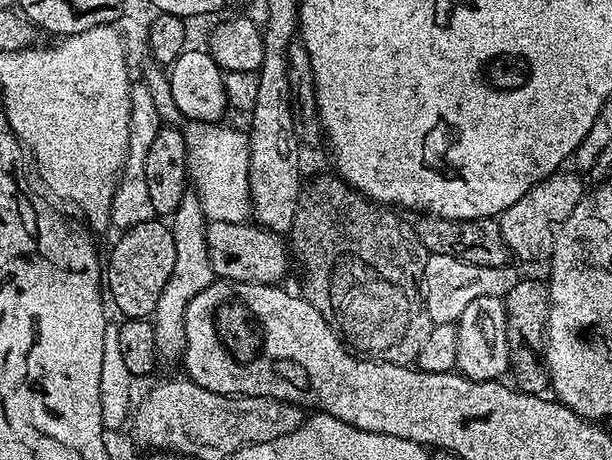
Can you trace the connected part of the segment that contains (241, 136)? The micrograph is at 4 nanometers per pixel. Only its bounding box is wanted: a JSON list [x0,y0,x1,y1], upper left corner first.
[183,121,252,224]

